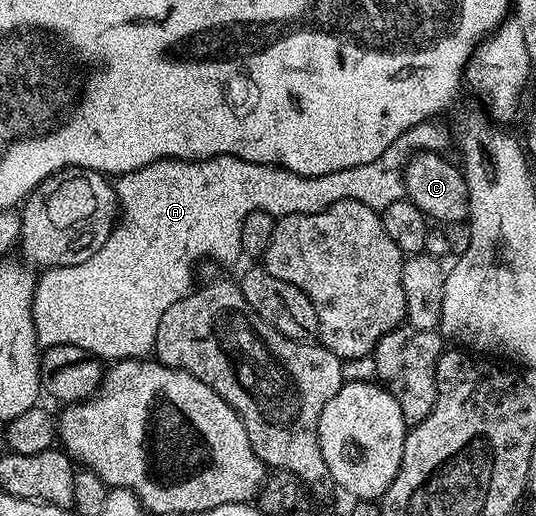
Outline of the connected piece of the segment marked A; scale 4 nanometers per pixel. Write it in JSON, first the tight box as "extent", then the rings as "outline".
{"extent":[32,120,447,360],"outline":[[[426,120],[422,124],[402,132],[402,136],[398,136],[396,143],[390,148],[386,148],[386,152],[382,152],[382,156],[378,160],[370,160],[370,164],[358,164],[358,168],[346,168],[342,172],[330,172],[326,176],[298,176],[294,172],[282,169],[281,166],[267,166],[257,162],[247,162],[234,154],[220,154],[217,158],[201,158],[199,162],[184,162],[181,158],[164,158],[161,162],[144,166],[140,170],[135,170],[129,174],[121,174],[114,182],[118,203],[118,221],[113,226],[112,235],[106,240],[106,244],[102,244],[102,248],[98,248],[98,252],[94,252],[94,256],[90,256],[90,260],[82,260],[82,264],[74,264],[73,266],[53,266],[45,269],[41,273],[44,275],[35,281],[32,291],[32,315],[34,316],[37,343],[44,348],[49,346],[77,346],[83,350],[90,351],[101,360],[144,358],[151,355],[156,344],[156,333],[158,332],[158,324],[162,320],[162,316],[174,303],[182,300],[186,295],[192,293],[194,289],[192,269],[195,268],[196,261],[199,258],[213,258],[216,262],[228,262],[231,260],[232,254],[239,255],[241,253],[242,220],[246,220],[246,216],[250,216],[250,212],[266,210],[273,216],[283,215],[285,210],[289,214],[313,214],[314,212],[322,212],[326,208],[330,208],[330,204],[341,202],[347,198],[358,200],[362,204],[382,212],[390,204],[397,202],[399,198],[405,197],[405,166],[412,156],[420,151],[444,152],[447,151],[447,146],[447,128],[440,123],[440,120]]]}

